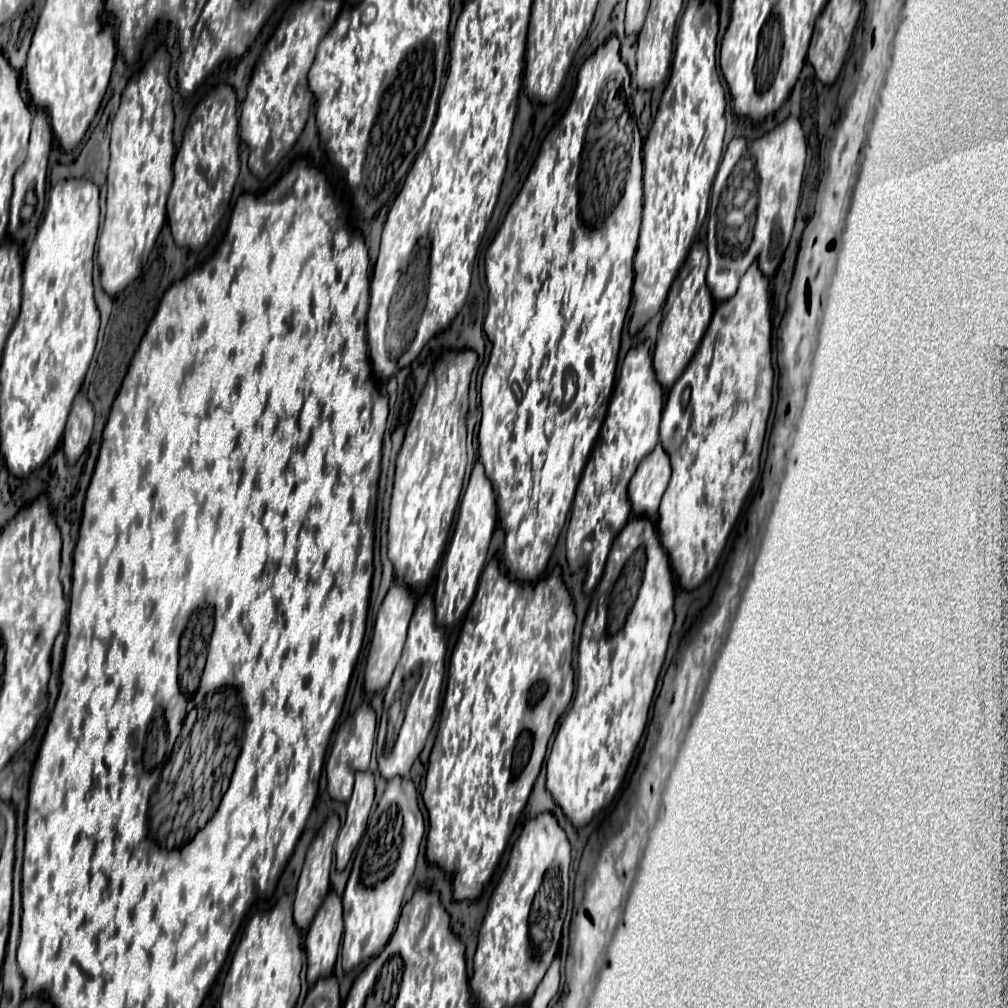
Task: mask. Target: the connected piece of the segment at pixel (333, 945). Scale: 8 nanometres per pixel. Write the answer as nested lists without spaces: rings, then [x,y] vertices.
[[[330,891],[314,915],[304,941],[308,955],[306,977],[310,985],[314,985],[318,977],[328,977],[334,971],[342,931],[342,901],[334,891]]]

